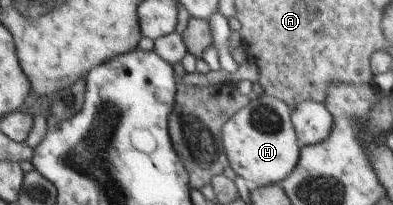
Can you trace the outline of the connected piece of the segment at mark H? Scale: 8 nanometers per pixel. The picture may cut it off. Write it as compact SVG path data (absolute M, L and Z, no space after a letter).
M260 94L252 97L248 105L239 108L222 126L222 143L229 165L236 175L244 177L249 186L258 188L280 184L296 167L300 147L291 112L289 105L280 98Z

